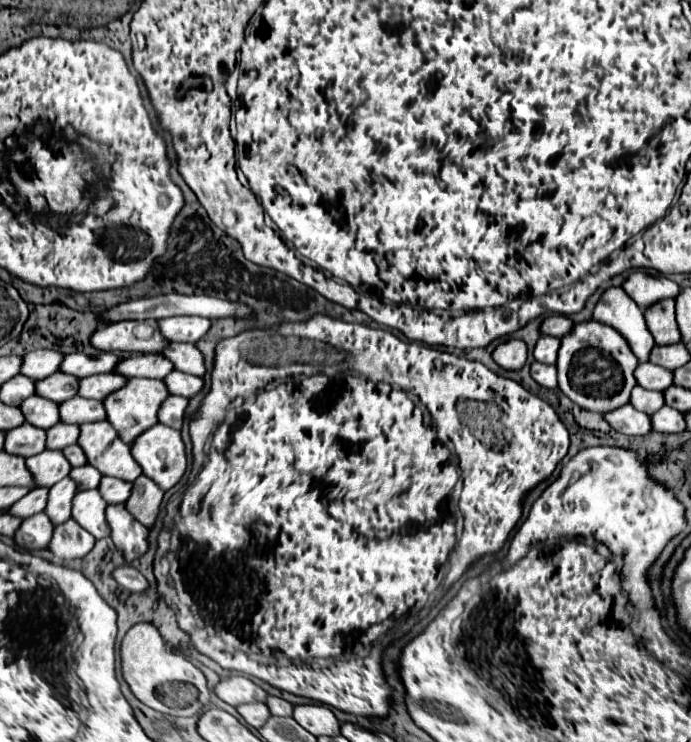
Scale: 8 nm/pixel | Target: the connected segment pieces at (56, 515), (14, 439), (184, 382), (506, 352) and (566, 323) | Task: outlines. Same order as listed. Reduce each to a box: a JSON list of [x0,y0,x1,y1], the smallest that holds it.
[[45,479,77,525],[3,423,45,457],[163,371,203,397],[493,339,527,371],[539,315,573,339]]

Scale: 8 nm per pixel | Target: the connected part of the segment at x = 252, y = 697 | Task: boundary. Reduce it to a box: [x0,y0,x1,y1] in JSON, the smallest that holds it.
[213,675,267,707]

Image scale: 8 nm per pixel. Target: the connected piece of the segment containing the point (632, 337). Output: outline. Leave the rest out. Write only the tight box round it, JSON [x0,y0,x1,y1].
[593,287,655,363]

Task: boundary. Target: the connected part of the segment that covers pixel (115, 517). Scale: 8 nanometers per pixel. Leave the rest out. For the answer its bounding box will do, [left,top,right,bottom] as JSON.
[105,503,147,563]

